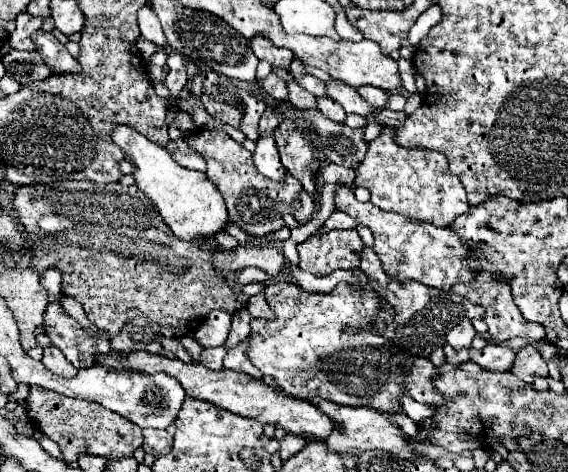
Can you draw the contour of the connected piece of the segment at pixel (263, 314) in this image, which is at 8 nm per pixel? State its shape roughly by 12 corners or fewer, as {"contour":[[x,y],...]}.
{"contour":[[264,294],[248,300],[252,318],[274,318]]}

